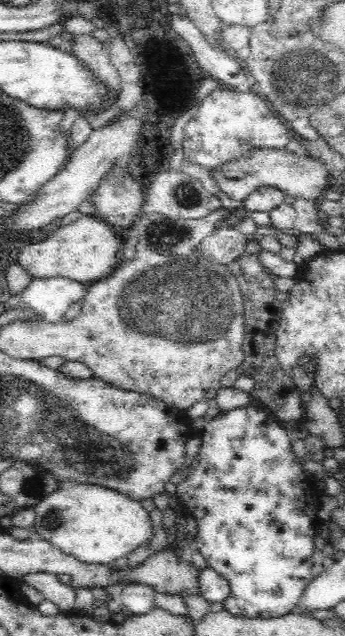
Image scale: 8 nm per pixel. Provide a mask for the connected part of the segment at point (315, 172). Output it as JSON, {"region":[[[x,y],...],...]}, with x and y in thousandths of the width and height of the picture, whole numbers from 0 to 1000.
{"region":[[[745,234],[719,237],[707,245],[617,264],[617,281],[629,294],[658,303],[675,316],[704,316],[748,294],[791,294],[820,307],[910,314],[948,294],[951,270],[930,252],[881,242],[829,236]]]}

